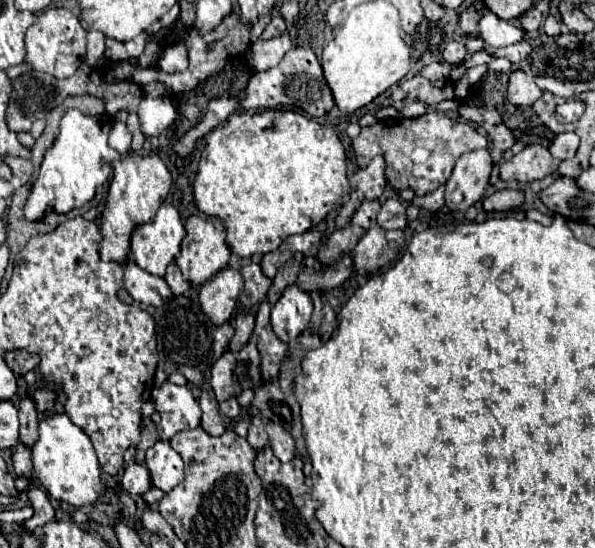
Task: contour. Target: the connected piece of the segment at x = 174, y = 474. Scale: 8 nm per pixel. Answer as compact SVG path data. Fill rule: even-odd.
M163 440L155 442L155 446L147 450L145 466L151 472L153 486L161 488L163 492L173 490L183 480L183 460L169 446L169 442L163 442Z

